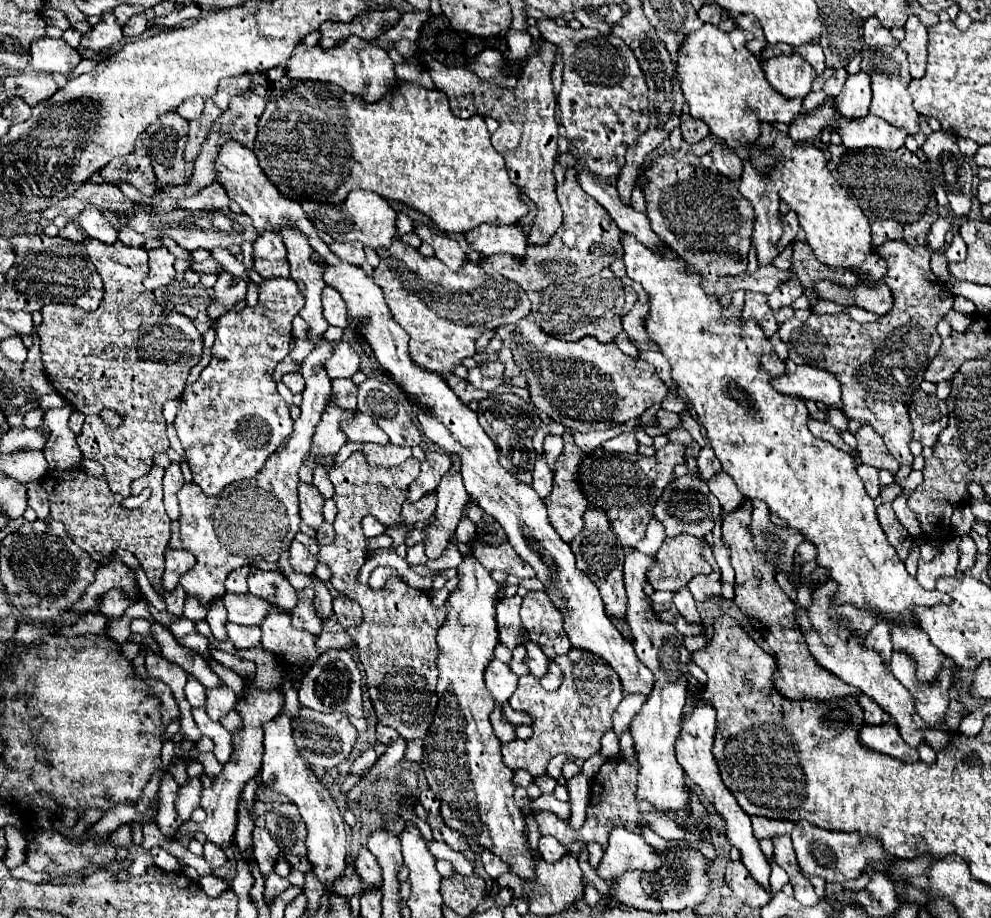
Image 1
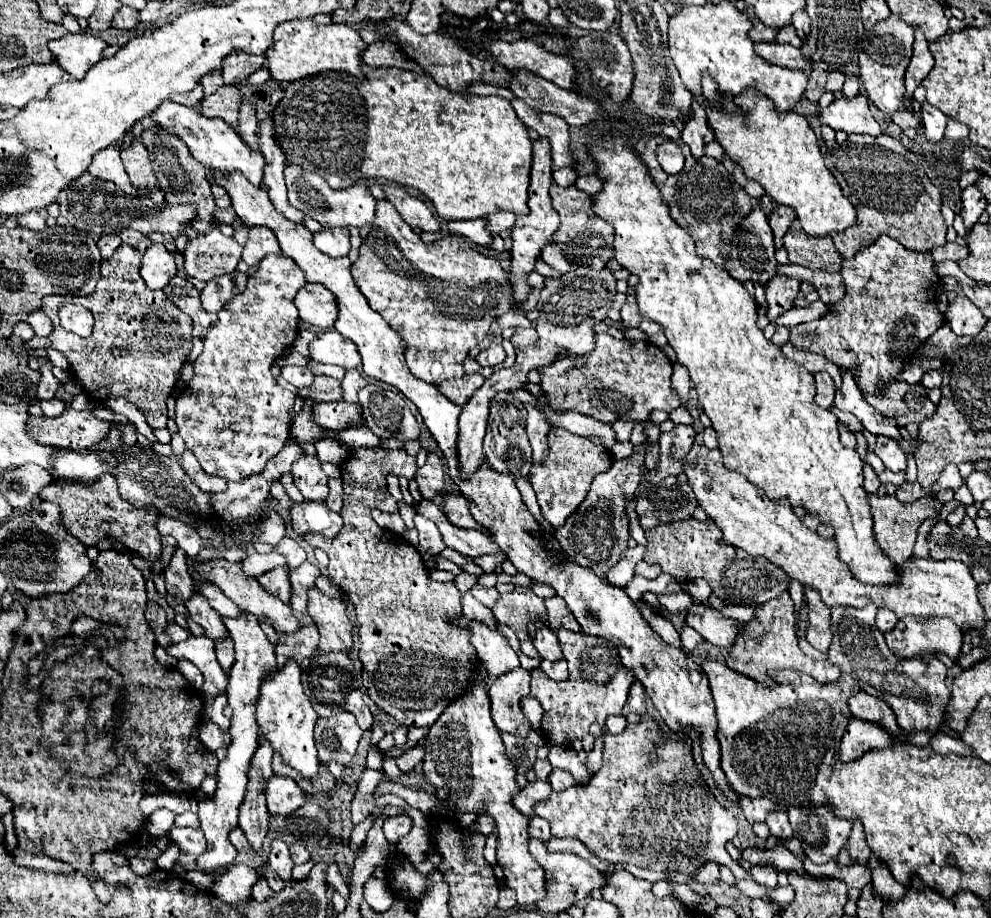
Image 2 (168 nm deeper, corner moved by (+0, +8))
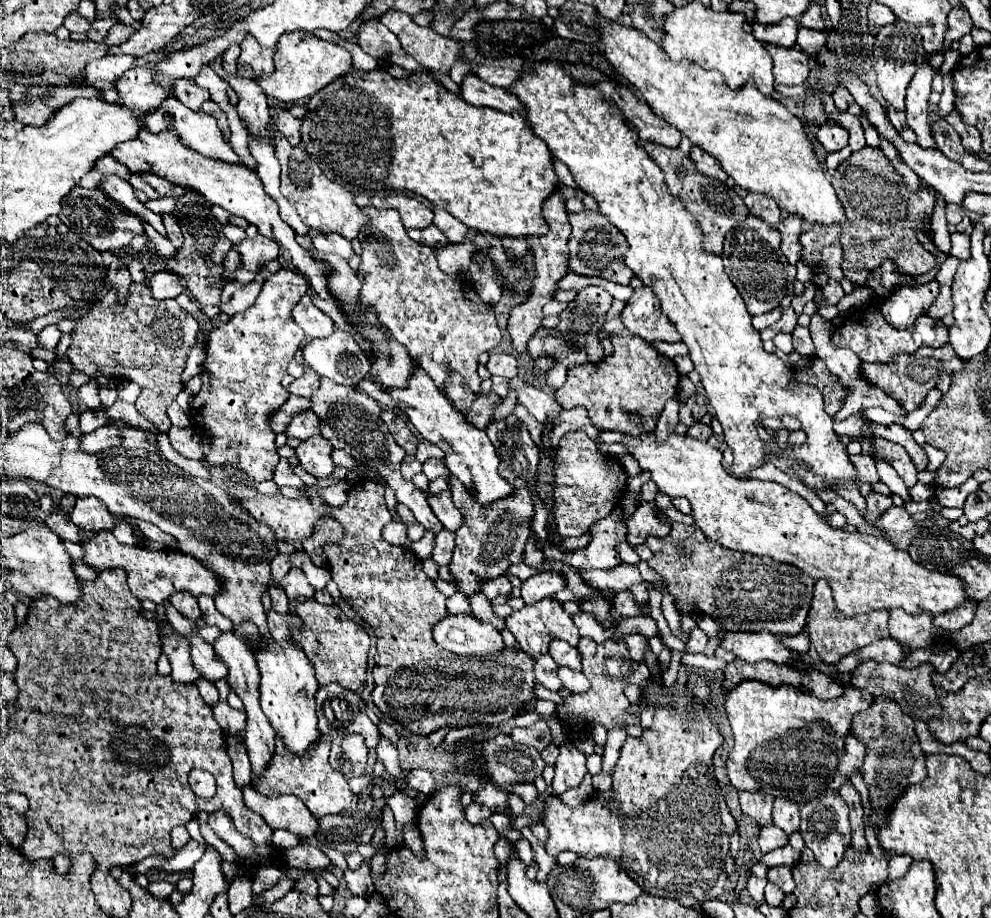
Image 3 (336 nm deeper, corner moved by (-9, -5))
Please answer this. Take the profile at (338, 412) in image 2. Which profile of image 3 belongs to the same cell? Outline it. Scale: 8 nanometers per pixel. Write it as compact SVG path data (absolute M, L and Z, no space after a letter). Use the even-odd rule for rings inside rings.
M314 411L300 413L288 425L286 435L288 437L298 437L298 439L308 439L312 435L320 435L320 425L322 425L322 421L318 419L318 415Z

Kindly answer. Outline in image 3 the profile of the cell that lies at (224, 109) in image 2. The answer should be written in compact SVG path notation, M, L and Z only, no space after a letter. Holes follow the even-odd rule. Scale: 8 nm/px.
M210 99L210 101L206 101L206 103L202 105L202 111L204 111L204 113L208 113L208 115L212 115L216 121L220 121L220 125L222 125L222 133L224 133L224 137L228 139L228 137L230 137L230 129L228 129L226 113L220 109L220 105L218 105L218 103L214 103L214 101Z

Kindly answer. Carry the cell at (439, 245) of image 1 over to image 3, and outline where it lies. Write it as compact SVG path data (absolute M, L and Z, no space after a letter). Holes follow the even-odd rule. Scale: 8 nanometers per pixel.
M402 193L388 195L384 199L384 209L396 209L406 229L426 229L434 219L434 213L426 203Z

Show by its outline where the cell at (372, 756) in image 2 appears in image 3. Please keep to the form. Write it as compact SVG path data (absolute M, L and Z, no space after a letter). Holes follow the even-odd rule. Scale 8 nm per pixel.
M338 683L320 687L316 695L318 703L318 727L324 735L330 737L346 737L352 733L360 733L366 739L366 745L374 749L382 735L378 725L374 725L366 713L364 699L340 687Z

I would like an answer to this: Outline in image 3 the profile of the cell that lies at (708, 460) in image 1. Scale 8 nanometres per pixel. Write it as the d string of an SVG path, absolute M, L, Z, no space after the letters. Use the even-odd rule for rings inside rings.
M644 433L640 437L626 435L622 441L630 455L634 455L642 469L652 473L652 481L656 481L658 489L670 497L686 497L692 505L692 517L696 525L704 531L704 535L718 545L758 557L770 557L778 563L788 563L810 575L814 581L828 581L832 589L832 597L836 607L852 617L860 613L870 613L876 609L904 609L910 615L930 613L940 615L952 609L962 607L968 599L964 581L954 579L954 575L944 575L940 571L930 571L922 563L910 559L906 551L892 547L890 541L874 537L874 535L860 535L848 533L844 529L832 529L826 519L812 511L812 507L794 491L782 487L780 483L770 481L756 481L756 479L736 479L728 475L722 467L722 453L708 443L690 439L686 435L672 433L668 441L660 443L654 439L652 433Z

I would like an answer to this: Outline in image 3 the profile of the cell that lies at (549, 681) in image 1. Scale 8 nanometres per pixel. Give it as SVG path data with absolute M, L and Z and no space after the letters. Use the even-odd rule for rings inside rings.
M560 667L560 669L558 669L558 677L560 677L560 681L562 681L562 687L564 687L566 691L570 691L572 695L574 695L574 693L584 693L584 691L588 691L588 687L590 687L590 681L588 681L580 671L572 671L572 669L568 669L568 667Z

